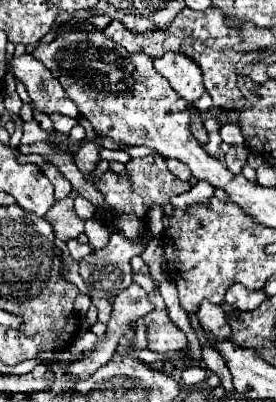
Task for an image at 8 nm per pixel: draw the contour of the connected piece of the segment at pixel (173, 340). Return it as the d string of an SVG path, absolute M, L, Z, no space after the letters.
M153 295L155 309L145 317L147 325L147 347L157 353L177 351L187 347L185 333L169 319L165 303L159 295Z

